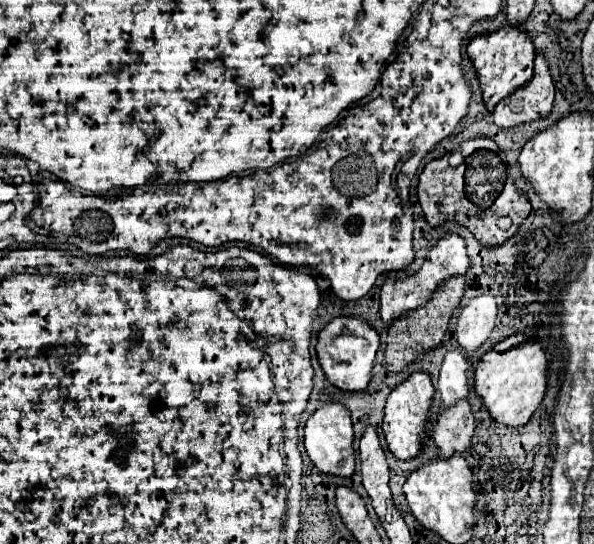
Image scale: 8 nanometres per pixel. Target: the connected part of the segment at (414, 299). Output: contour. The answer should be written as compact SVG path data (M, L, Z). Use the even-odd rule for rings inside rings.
M447 233L439 243L437 247L431 249L429 257L425 259L421 271L417 271L413 277L407 277L407 279L397 279L397 281L391 281L387 279L385 285L381 287L381 309L379 309L379 315L381 315L381 321L385 327L389 327L395 319L407 315L409 311L415 311L419 309L421 305L425 305L429 301L429 297L433 297L435 289L439 285L443 285L443 281L447 281L449 277L455 277L455 275L465 275L467 273L467 253L465 253L465 241L459 237L459 235L453 235L453 233Z

